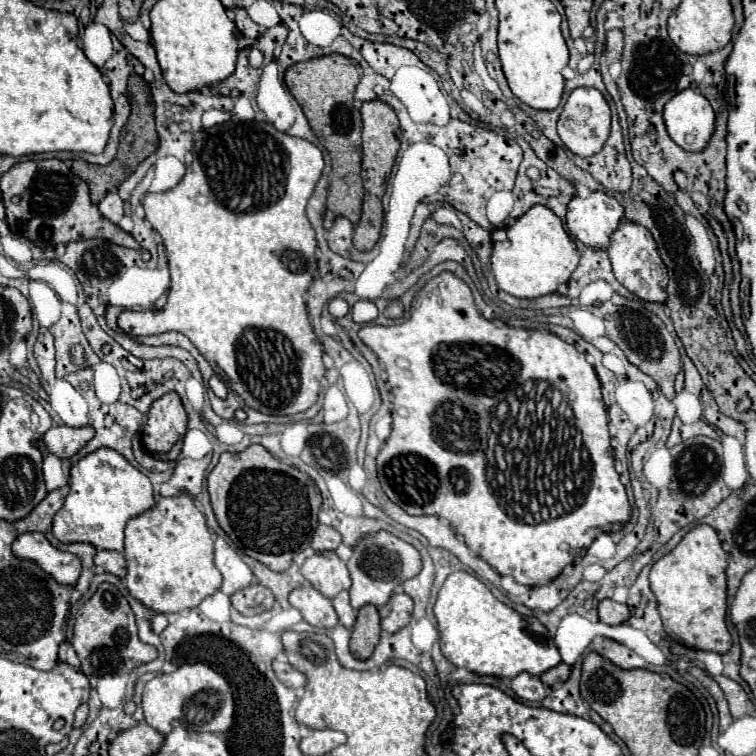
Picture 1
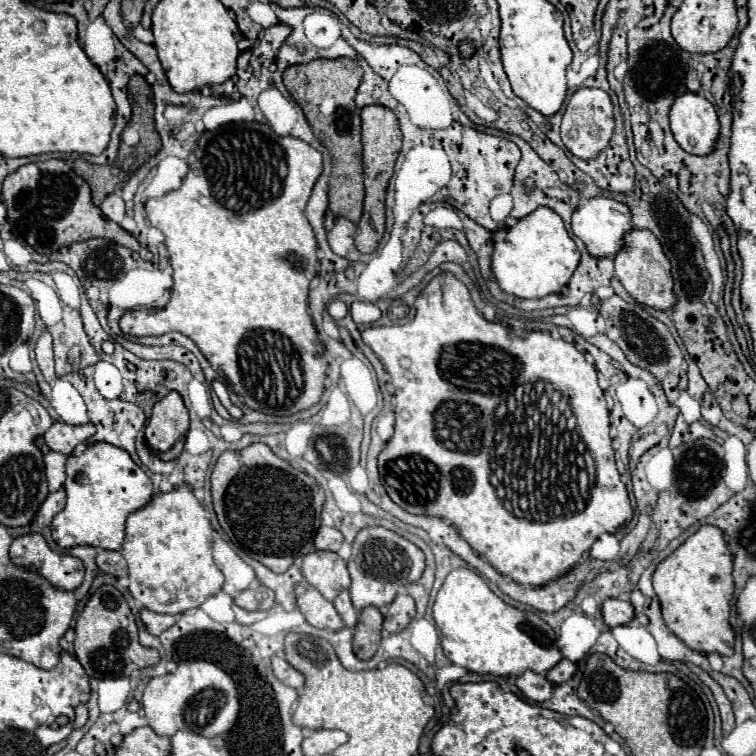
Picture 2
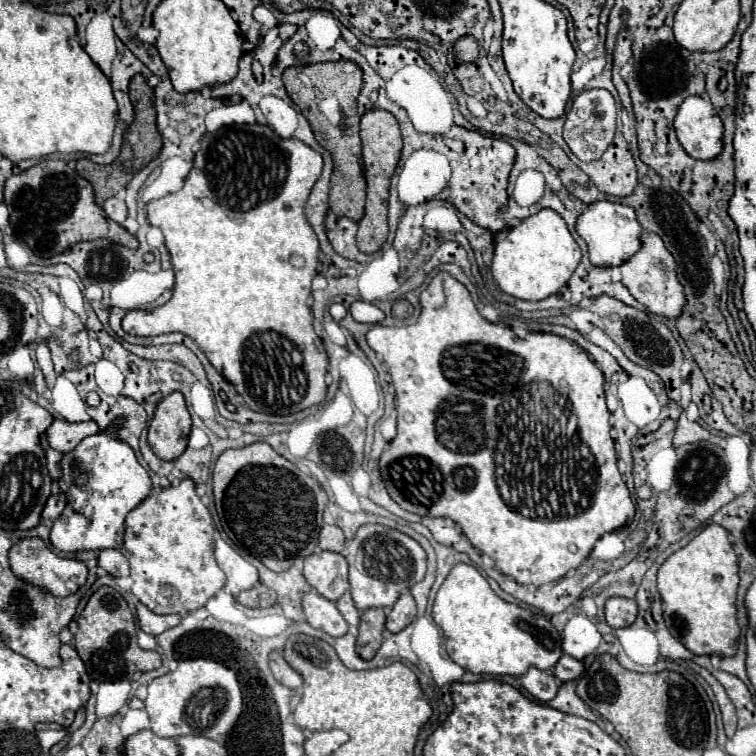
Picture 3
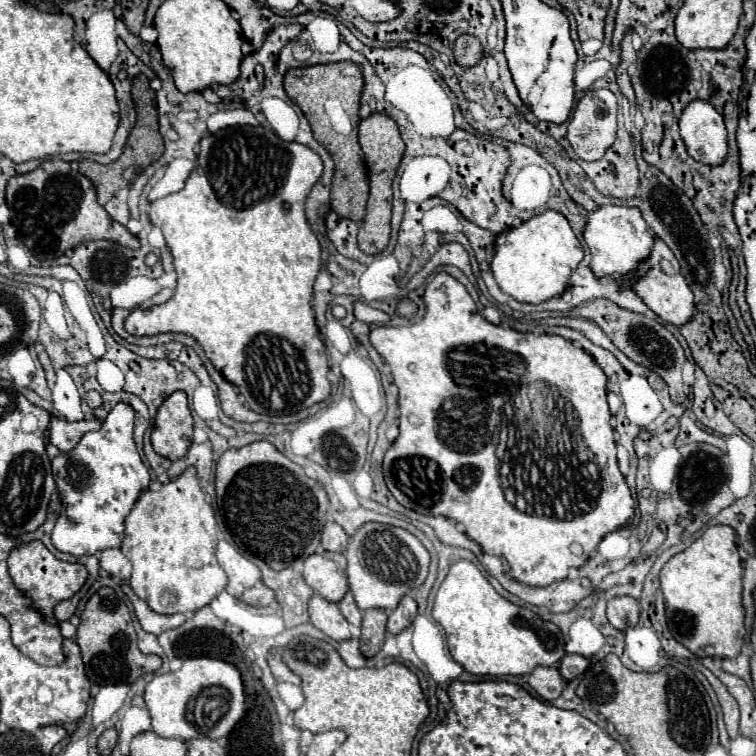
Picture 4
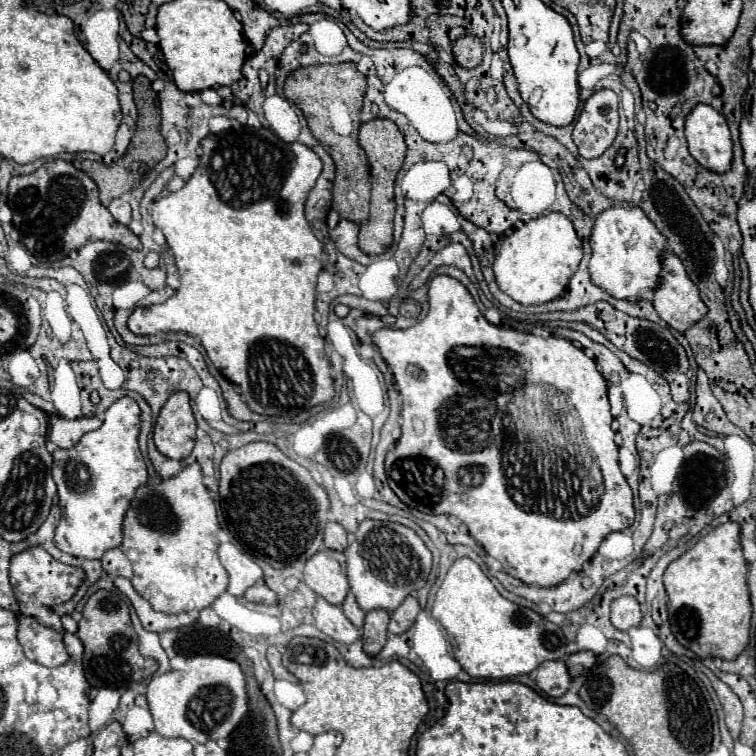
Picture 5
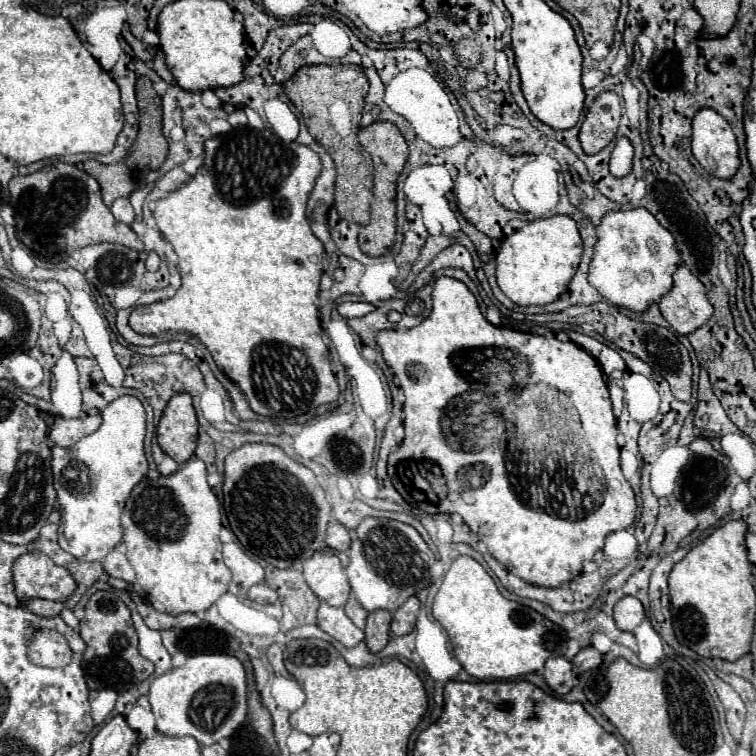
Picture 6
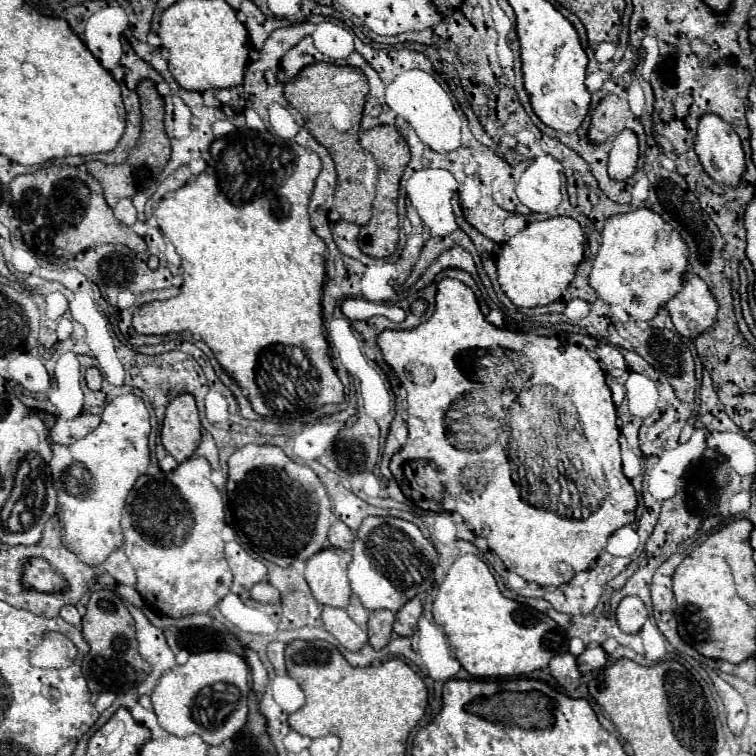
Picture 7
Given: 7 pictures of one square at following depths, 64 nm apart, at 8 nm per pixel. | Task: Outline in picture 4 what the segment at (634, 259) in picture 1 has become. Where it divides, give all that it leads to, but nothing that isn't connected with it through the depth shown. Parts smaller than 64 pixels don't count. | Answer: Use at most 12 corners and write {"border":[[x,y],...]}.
{"border":[[654,240],[636,268],[634,294],[682,326],[696,312],[672,250]]}

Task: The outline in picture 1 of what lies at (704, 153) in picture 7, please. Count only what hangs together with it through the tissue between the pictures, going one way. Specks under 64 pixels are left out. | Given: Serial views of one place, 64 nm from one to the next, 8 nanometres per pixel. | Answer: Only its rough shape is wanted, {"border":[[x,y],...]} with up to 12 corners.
{"border":[[686,88],[666,102],[664,124],[680,148],[700,152],[714,110]]}

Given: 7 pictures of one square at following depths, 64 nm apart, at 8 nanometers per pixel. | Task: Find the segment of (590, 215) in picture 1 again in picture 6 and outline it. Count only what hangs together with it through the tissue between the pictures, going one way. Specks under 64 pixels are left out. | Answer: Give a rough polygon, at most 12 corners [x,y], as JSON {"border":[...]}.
{"border":[[644,208],[608,212],[588,280],[642,312],[672,288],[674,238]]}

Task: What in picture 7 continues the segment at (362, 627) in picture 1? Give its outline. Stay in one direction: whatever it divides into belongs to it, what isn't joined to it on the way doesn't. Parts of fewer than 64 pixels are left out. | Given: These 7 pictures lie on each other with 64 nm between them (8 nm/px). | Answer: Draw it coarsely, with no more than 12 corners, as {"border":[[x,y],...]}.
{"border":[[374,610],[368,620],[372,648],[384,648],[392,636],[394,614]]}

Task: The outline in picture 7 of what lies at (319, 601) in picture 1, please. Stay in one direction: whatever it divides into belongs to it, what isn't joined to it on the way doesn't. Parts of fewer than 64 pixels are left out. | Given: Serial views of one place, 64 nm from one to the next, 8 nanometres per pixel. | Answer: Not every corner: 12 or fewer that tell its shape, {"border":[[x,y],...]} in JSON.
{"border":[[324,606],[322,628],[348,650],[368,642],[344,608]]}

